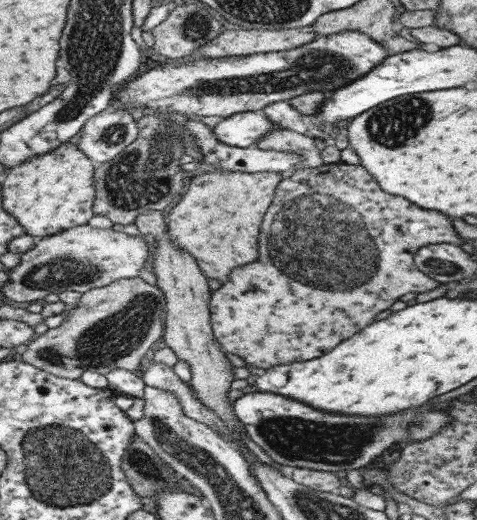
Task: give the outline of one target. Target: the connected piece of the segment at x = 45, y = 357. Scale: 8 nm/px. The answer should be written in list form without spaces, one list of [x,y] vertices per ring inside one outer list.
[[[140,277],[114,280],[104,287],[89,289],[81,293],[79,302],[66,308],[63,323],[59,327],[49,329],[29,343],[22,353],[22,360],[53,376],[71,380],[79,378],[85,371],[103,376],[114,368],[137,372],[139,360],[148,352],[149,346],[162,336],[164,308],[163,293]]]

